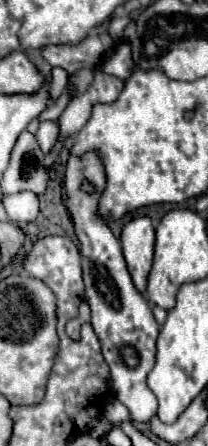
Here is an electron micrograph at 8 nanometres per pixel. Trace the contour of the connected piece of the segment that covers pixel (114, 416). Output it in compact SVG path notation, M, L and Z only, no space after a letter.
M114 399L104 408L104 418L110 422L110 426L120 426L122 422L130 422L130 412L120 401Z

